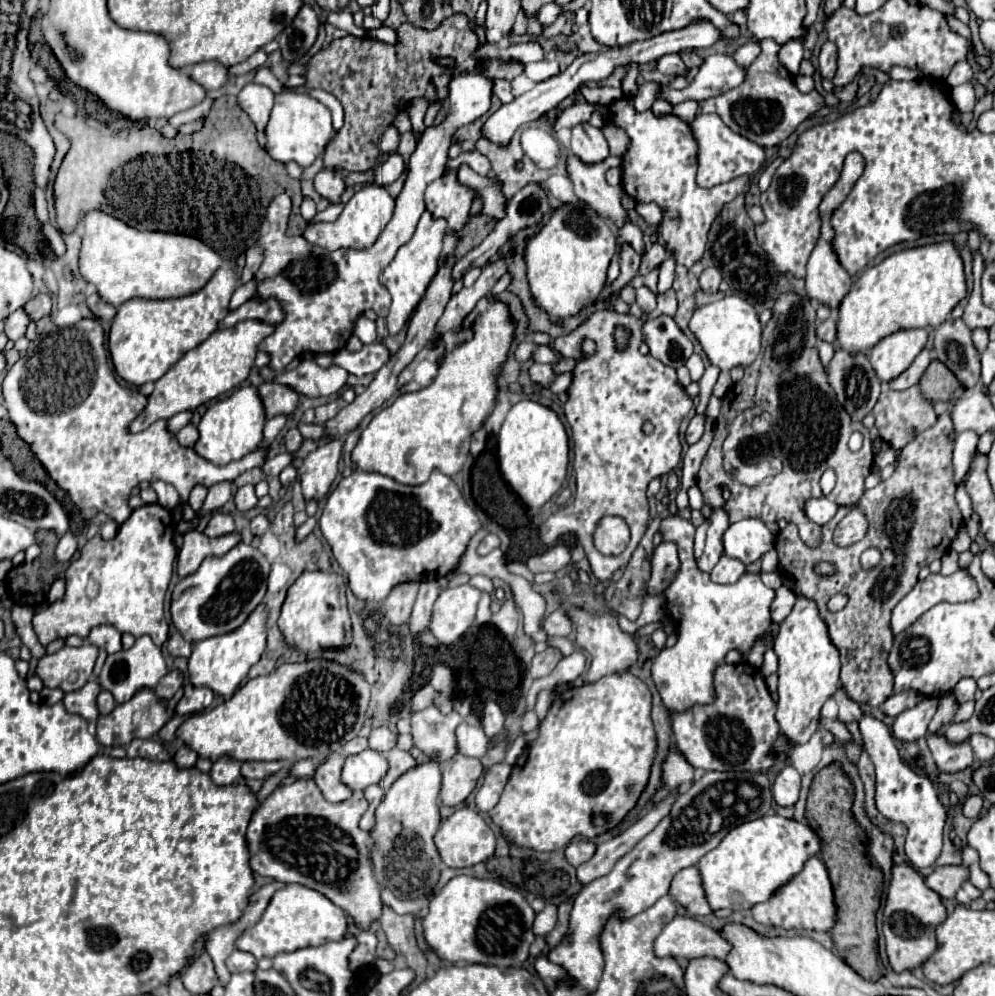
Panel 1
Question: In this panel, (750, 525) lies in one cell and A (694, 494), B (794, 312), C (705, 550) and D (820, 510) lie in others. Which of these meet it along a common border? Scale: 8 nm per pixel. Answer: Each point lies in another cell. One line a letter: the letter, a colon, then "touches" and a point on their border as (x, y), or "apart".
A: apart
B: touches (749, 517)
C: touches (722, 537)
D: apart

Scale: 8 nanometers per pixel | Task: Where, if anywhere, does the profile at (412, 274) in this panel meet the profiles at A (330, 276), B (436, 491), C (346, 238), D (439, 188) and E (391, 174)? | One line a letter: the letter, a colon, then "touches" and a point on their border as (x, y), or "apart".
A: touches (392, 259)
B: apart
C: apart
D: touches (438, 216)
E: apart

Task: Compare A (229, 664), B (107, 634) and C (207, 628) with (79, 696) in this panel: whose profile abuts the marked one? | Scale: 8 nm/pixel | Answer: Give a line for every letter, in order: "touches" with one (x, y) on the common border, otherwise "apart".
A: apart
B: apart
C: apart

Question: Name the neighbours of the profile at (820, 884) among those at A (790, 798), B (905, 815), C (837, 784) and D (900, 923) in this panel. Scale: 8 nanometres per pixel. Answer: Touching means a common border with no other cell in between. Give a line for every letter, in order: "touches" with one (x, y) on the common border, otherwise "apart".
A: apart
B: apart
C: touches (832, 891)
D: apart

